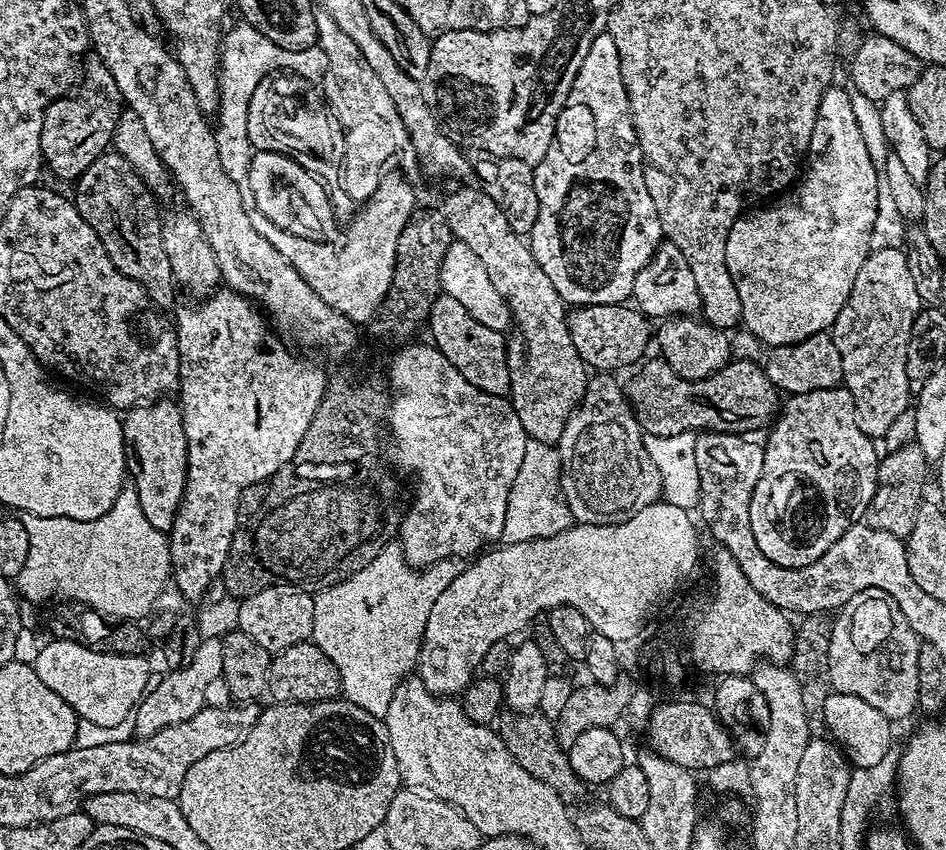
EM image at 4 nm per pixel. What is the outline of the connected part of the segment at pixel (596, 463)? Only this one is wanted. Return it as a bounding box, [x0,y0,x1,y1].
[560,374,661,524]

